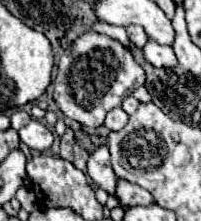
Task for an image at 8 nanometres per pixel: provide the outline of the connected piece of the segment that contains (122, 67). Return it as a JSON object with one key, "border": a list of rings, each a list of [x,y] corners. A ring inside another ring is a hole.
{"border":[[[87,31],[79,35],[61,55],[59,71],[53,81],[53,99],[65,117],[79,121],[85,127],[101,127],[105,115],[121,107],[123,99],[129,97],[139,85],[145,85],[147,73],[133,59],[131,51],[119,41]]]}

